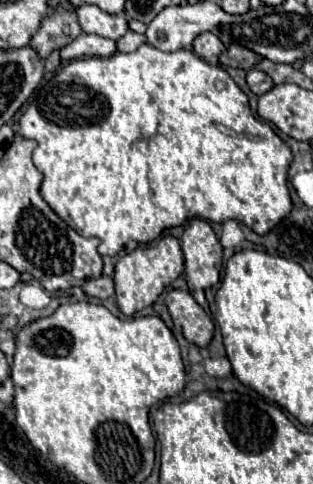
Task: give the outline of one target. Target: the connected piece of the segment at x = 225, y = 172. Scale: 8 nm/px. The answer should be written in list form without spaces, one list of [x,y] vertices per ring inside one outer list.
[[[150,43],[140,45],[132,53],[116,53],[110,57],[86,57],[86,59],[74,59],[68,65],[64,65],[52,79],[48,79],[38,91],[34,101],[28,105],[28,109],[22,113],[18,121],[16,135],[22,139],[34,139],[38,147],[32,153],[32,161],[36,169],[42,173],[40,183],[40,195],[42,199],[52,207],[52,211],[68,223],[76,233],[82,237],[98,237],[102,243],[98,247],[100,255],[116,255],[124,249],[124,245],[134,239],[138,243],[150,243],[154,241],[164,229],[182,225],[190,217],[202,217],[206,221],[224,223],[228,219],[236,219],[244,225],[248,225],[254,233],[264,235],[288,209],[292,209],[292,201],[288,195],[286,185],[286,173],[292,163],[292,153],[288,145],[272,131],[268,123],[258,121],[248,105],[248,97],[242,93],[242,89],[230,79],[230,75],[221,66],[210,65],[204,59],[200,59],[192,49],[180,49],[176,53],[164,53]]]

